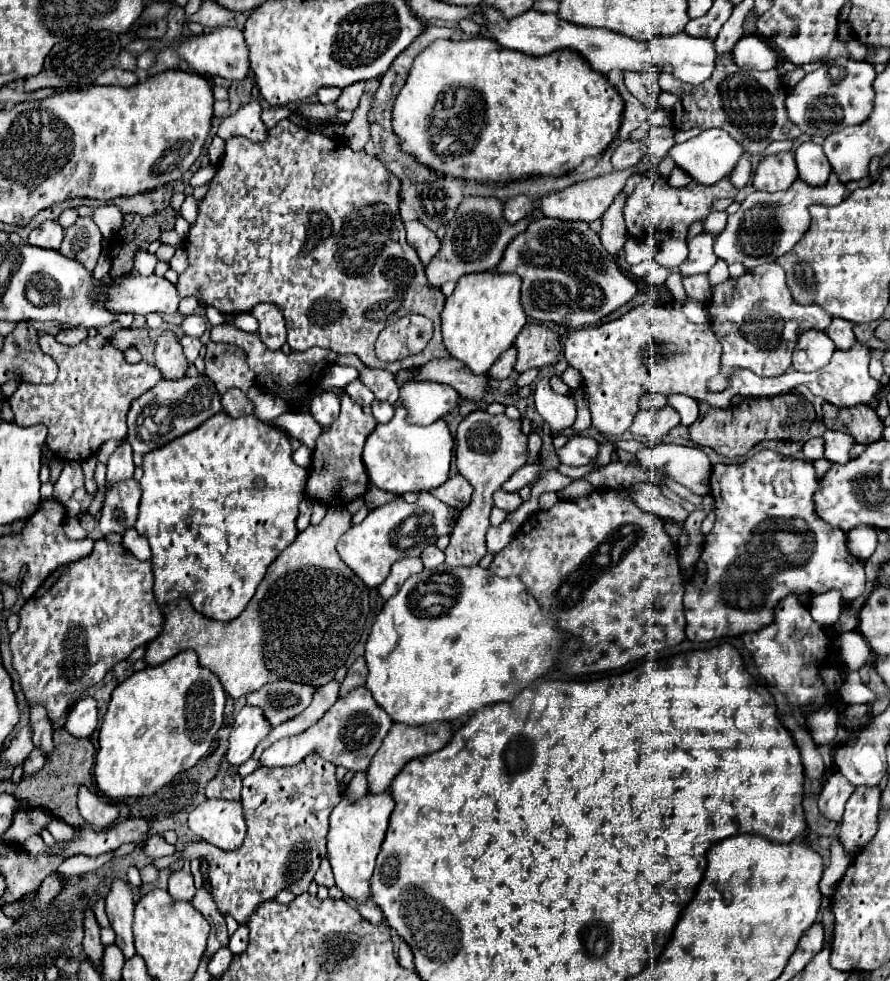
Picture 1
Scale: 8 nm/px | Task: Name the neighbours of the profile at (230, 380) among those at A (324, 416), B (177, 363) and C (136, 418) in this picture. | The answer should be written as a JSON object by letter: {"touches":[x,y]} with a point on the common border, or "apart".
{"A":"apart","B":"apart","C":{"touches":[213,384]}}

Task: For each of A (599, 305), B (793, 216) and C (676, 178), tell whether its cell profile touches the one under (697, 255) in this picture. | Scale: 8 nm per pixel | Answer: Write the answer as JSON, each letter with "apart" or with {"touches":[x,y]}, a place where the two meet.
{"A":"apart","B":{"touches":[713,248]},"C":"apart"}

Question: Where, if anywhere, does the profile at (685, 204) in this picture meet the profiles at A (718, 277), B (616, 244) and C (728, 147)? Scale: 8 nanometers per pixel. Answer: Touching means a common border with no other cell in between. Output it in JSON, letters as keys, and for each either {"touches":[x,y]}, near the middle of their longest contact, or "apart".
{"A":"apart","B":{"touches":[624,218]},"C":{"touches":[709,184]}}

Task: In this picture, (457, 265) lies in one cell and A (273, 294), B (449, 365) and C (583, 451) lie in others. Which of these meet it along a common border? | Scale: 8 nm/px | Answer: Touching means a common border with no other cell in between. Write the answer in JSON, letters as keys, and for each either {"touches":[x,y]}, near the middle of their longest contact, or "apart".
{"A":{"touches":[428,280]},"B":"apart","C":"apart"}

